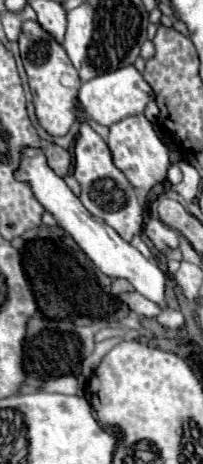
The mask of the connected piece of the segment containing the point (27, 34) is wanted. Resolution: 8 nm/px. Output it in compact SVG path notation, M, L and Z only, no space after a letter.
M24 21L22 31L18 37L20 45L20 55L24 69L28 73L28 85L32 89L34 105L36 105L36 115L40 119L40 125L50 133L50 135L66 135L70 127L76 123L76 107L78 107L78 91L80 91L80 77L78 71L74 69L72 61L68 59L64 47L48 35L36 21Z

